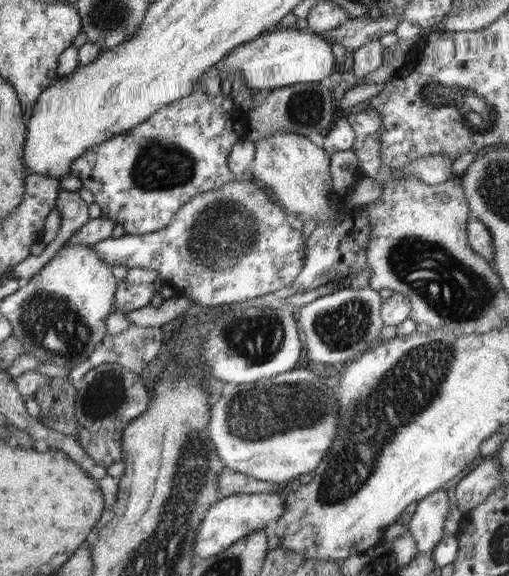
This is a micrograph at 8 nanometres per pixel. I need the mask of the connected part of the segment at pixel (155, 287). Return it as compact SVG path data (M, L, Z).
M130 268L126 276L117 281L115 308L121 308L127 313L151 306L154 294L159 293L162 285L167 283L156 270Z

